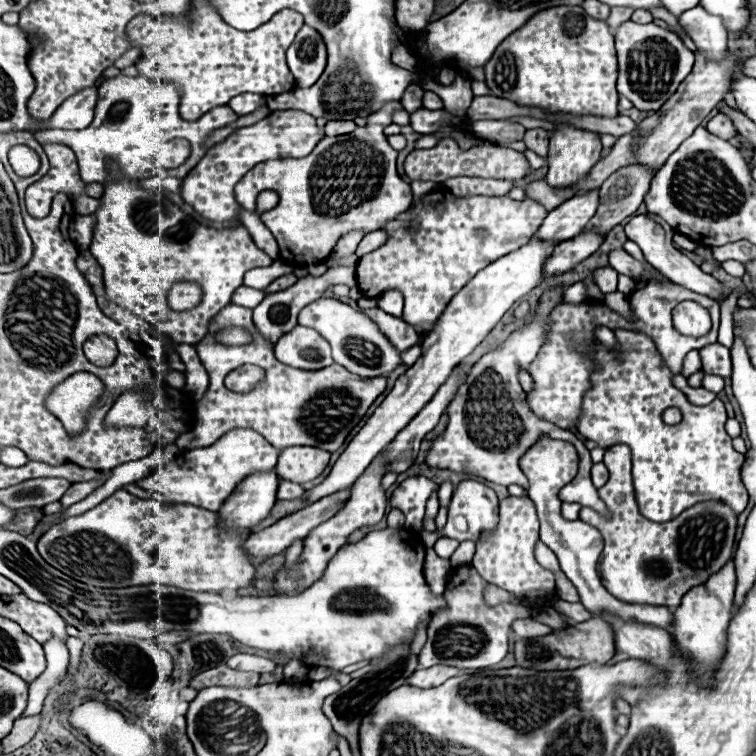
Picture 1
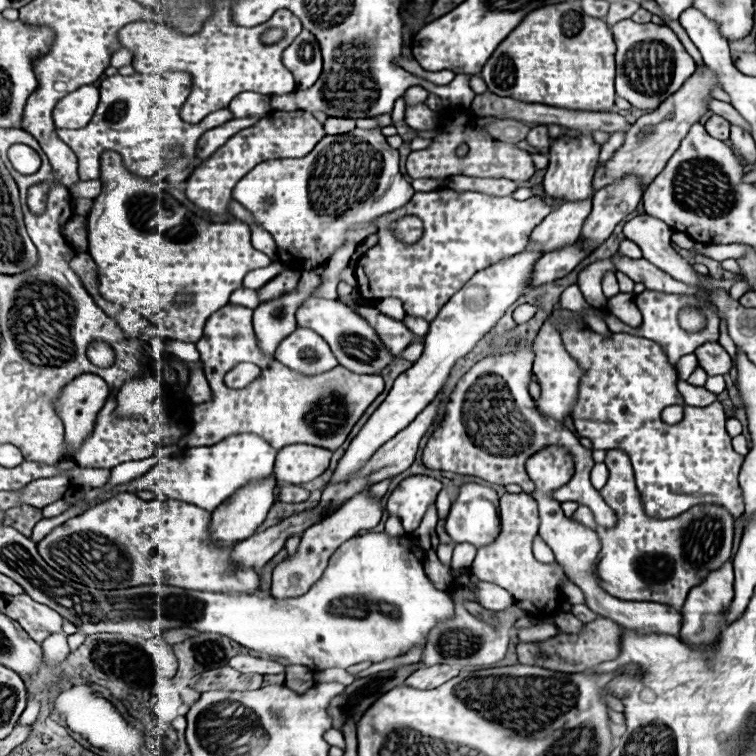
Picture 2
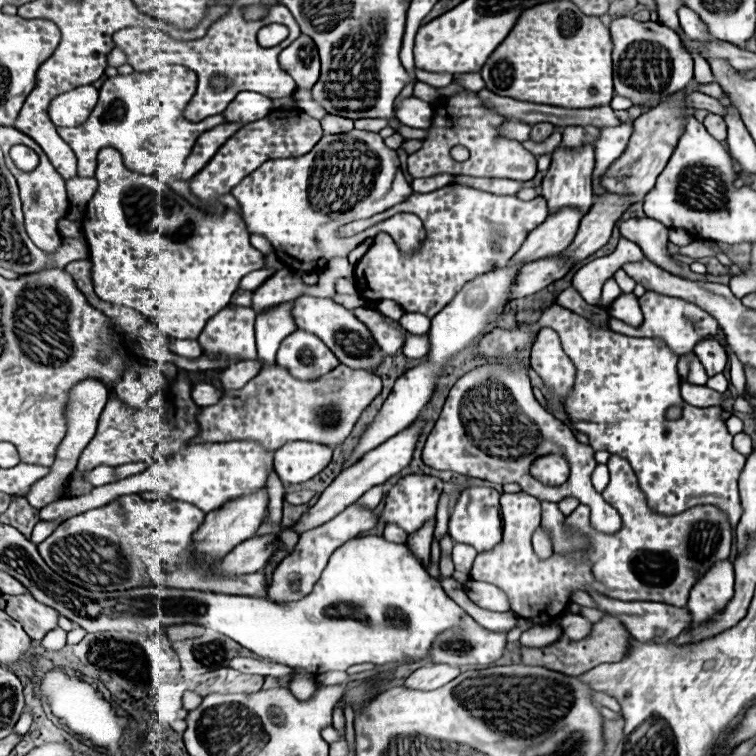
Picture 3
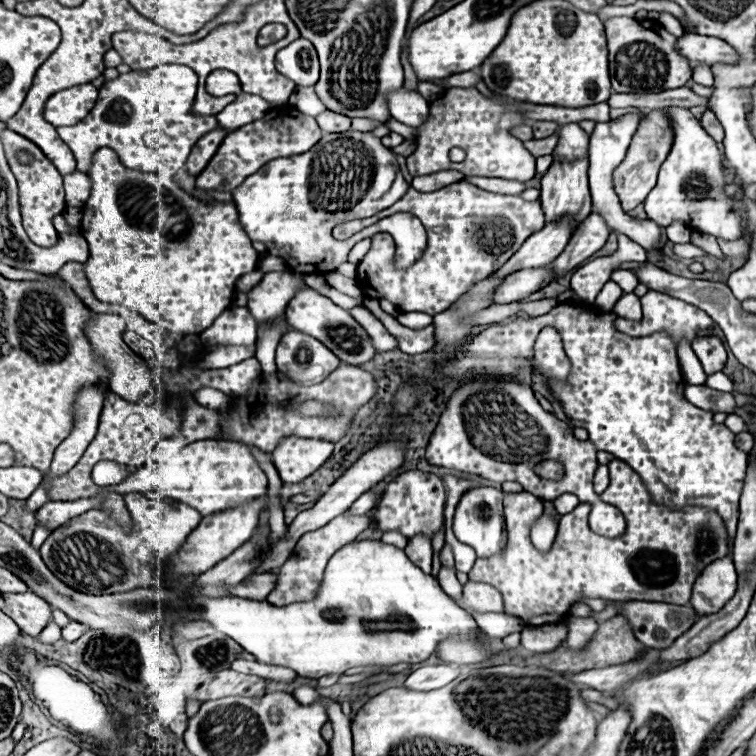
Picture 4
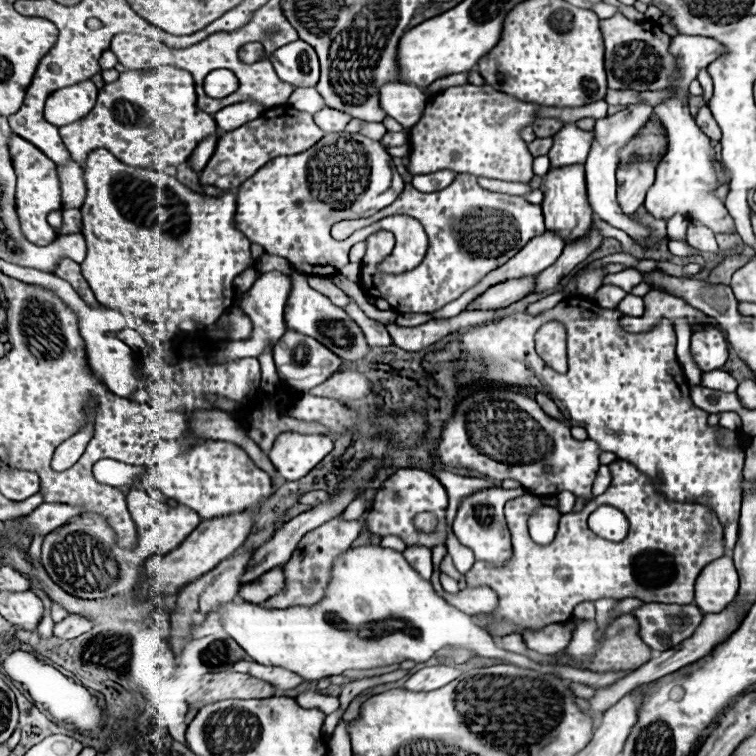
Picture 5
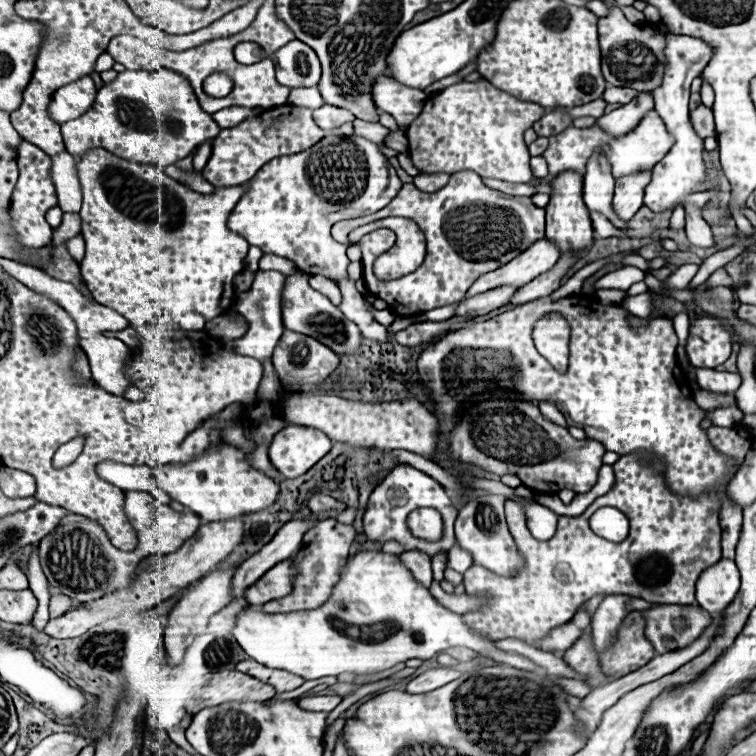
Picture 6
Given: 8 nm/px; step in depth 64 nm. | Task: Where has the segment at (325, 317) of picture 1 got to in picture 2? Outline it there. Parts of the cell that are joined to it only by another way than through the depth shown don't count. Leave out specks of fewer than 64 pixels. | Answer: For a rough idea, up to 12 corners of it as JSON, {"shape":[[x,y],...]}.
{"shape":[[338,300],[296,312],[340,366],[378,374],[392,362],[372,326]]}

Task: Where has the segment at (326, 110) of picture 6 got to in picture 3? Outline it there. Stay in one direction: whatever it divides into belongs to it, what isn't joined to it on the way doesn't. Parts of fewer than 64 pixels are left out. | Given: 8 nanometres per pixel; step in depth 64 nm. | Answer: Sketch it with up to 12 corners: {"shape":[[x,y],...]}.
{"shape":[[326,114],[320,120],[324,134],[342,134],[354,128],[352,120]]}

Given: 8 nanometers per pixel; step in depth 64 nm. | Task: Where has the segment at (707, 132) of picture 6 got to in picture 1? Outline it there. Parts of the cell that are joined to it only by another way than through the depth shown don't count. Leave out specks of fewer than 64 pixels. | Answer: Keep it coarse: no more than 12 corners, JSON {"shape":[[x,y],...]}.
{"shape":[[720,114],[708,122],[710,134],[724,138],[734,138],[736,128],[728,116]]}

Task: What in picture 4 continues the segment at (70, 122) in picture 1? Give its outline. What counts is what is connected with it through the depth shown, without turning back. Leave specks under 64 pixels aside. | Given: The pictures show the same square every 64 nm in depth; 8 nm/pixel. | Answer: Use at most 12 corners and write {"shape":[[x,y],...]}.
{"shape":[[80,84],[52,95],[44,118],[54,126],[80,122],[98,88]]}

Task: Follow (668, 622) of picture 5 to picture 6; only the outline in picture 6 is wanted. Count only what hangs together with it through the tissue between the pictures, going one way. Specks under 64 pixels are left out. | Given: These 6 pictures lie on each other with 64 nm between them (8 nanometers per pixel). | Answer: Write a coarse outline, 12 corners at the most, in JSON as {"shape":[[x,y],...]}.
{"shape":[[702,608],[644,610],[658,654],[686,648],[712,624]]}

